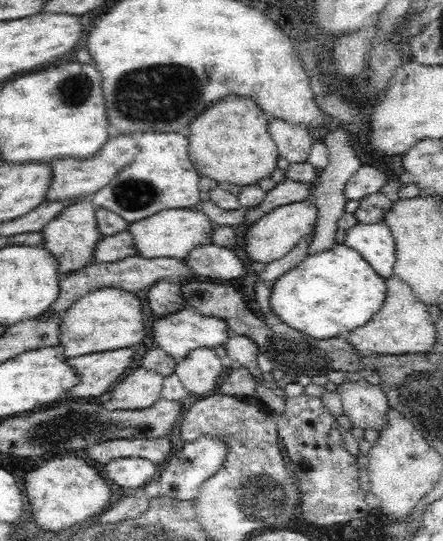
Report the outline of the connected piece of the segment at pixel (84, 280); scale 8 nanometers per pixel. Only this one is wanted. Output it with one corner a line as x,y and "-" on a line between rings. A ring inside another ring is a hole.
135,255
126,257
125,259
120,259
113,263
93,262
87,264
83,269
59,275
59,295
48,307
49,309
39,317
39,320
42,318
49,318
52,314
66,312
72,303
75,303
78,299
87,295
87,292
96,289
112,287
115,289
122,289
123,291
139,293
142,290
150,288
151,285
156,283
156,281
175,276
181,277
181,281
188,280
189,278
200,277
188,265
185,265
182,260
177,258
145,259
144,257

